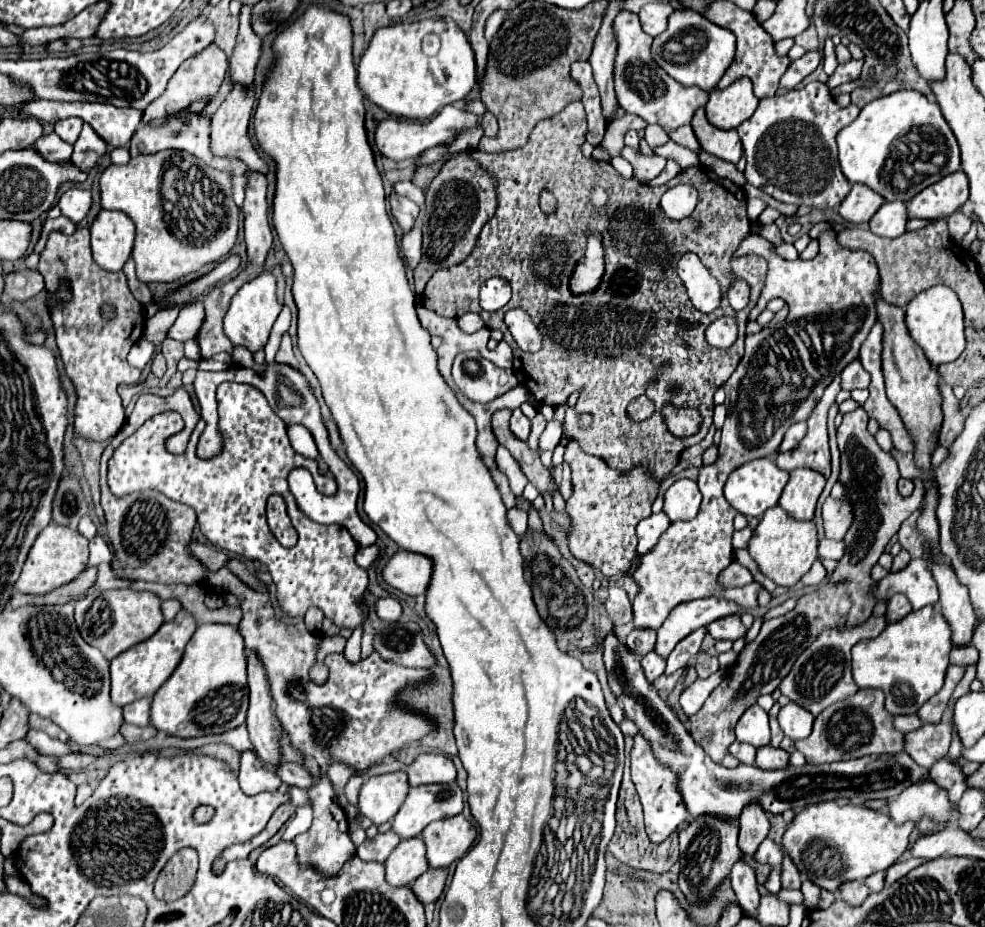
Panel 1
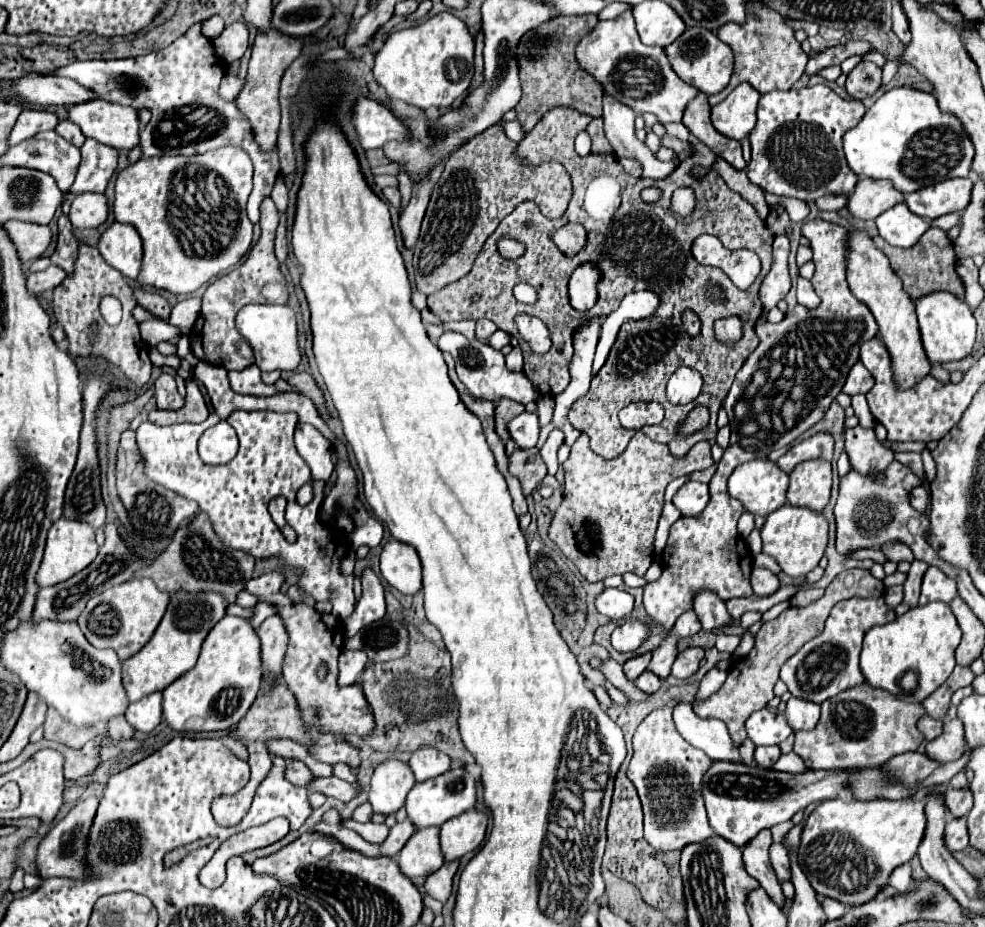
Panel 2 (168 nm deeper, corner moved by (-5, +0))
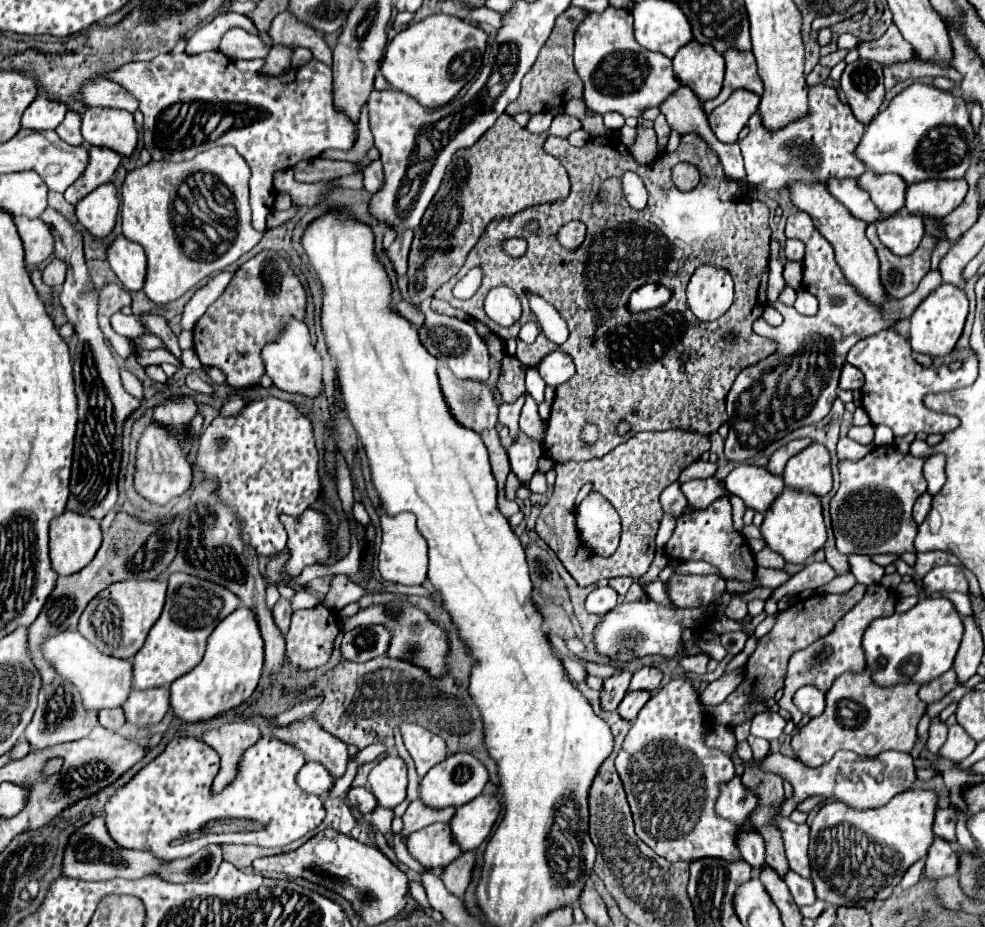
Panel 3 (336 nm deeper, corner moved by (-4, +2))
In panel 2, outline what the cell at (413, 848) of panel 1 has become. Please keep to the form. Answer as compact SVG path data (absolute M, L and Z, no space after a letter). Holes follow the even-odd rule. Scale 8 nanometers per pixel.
M439 827L417 829L407 845L399 853L399 867L403 875L419 877L431 875L445 863L441 845L439 845Z

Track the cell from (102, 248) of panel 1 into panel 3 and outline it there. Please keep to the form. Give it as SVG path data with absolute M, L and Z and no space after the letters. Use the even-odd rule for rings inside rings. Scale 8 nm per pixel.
M118 235L108 245L106 259L128 291L142 289L146 277L146 255L138 243L132 243L130 239L124 239L124 235Z

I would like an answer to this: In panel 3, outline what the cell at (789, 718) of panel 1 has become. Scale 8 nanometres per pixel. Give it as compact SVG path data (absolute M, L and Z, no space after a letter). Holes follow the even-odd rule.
M806 685L806 687L800 687L794 695L794 703L796 707L808 715L808 717L818 717L822 711L824 711L824 693L818 691L816 687L812 685Z

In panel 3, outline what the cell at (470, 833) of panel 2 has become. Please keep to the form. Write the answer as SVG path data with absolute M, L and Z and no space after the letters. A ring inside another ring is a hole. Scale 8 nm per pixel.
M478 795L470 803L456 809L450 821L452 837L462 851L476 849L492 831L500 813L500 803L492 795Z

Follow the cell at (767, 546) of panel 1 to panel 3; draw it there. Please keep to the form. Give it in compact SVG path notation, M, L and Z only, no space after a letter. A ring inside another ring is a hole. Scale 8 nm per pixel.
M786 487L782 495L770 505L770 509L764 515L760 531L766 541L766 547L780 553L786 559L786 563L794 565L806 565L808 557L812 557L818 549L822 549L828 537L820 499L810 491L796 491L790 487Z

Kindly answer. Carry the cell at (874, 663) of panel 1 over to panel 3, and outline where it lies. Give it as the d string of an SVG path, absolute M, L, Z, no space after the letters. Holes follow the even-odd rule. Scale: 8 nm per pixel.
M928 597L918 601L906 613L894 613L890 617L874 619L862 639L866 655L866 667L872 671L872 679L880 687L892 687L896 683L930 683L948 671L954 663L960 639L964 633L962 619L946 597ZM880 659L886 663L882 665Z

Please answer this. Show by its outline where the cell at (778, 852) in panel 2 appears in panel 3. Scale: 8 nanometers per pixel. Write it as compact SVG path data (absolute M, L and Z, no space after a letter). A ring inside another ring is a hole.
M792 869L788 871L788 875L784 875L784 883L788 885L794 901L798 905L812 905L816 901L816 895L814 895L814 885L810 879L804 879L800 875L796 875Z

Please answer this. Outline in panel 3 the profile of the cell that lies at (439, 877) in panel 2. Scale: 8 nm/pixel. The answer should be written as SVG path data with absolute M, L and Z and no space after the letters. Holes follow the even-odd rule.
M466 851L460 857L456 857L452 861L452 865L448 865L440 875L444 887L448 887L448 891L452 891L452 895L462 897L470 883L472 867L474 867L474 851Z

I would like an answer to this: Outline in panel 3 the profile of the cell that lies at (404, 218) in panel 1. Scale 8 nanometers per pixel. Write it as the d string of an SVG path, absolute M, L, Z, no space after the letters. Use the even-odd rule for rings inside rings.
M380 161L368 163L368 167L364 169L364 187L366 187L366 191L376 193L376 191L380 191L382 185L384 185L384 169L382 169L382 163Z

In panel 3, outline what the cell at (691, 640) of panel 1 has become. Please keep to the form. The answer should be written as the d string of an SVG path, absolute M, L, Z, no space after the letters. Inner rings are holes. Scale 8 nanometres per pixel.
M690 655L690 657L682 657L680 659L680 667L684 671L690 671L690 673L706 673L706 663L708 663L708 655Z

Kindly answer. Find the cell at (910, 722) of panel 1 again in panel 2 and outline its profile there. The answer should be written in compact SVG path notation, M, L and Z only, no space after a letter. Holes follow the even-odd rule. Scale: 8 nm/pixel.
M925 715L925 717L921 717L919 729L925 735L925 739L931 741L931 739L935 739L935 737L939 737L943 733L943 721L937 721L937 719Z

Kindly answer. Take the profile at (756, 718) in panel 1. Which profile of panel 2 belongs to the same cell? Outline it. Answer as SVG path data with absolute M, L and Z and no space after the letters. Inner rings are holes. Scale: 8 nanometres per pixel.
M761 709L747 719L747 735L755 745L779 745L791 733L793 729L789 727L783 713Z

